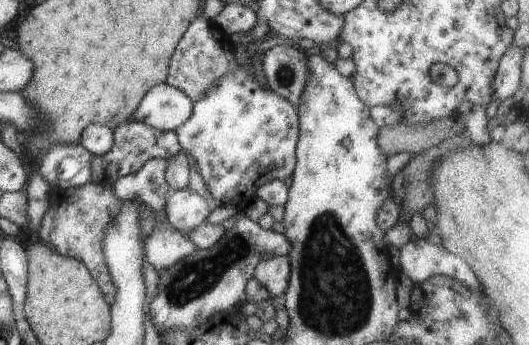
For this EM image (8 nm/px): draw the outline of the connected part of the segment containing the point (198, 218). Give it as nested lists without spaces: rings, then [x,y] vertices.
[[[186,187],[166,193],[164,210],[170,226],[181,232],[184,238],[205,222],[210,208],[195,190]]]

